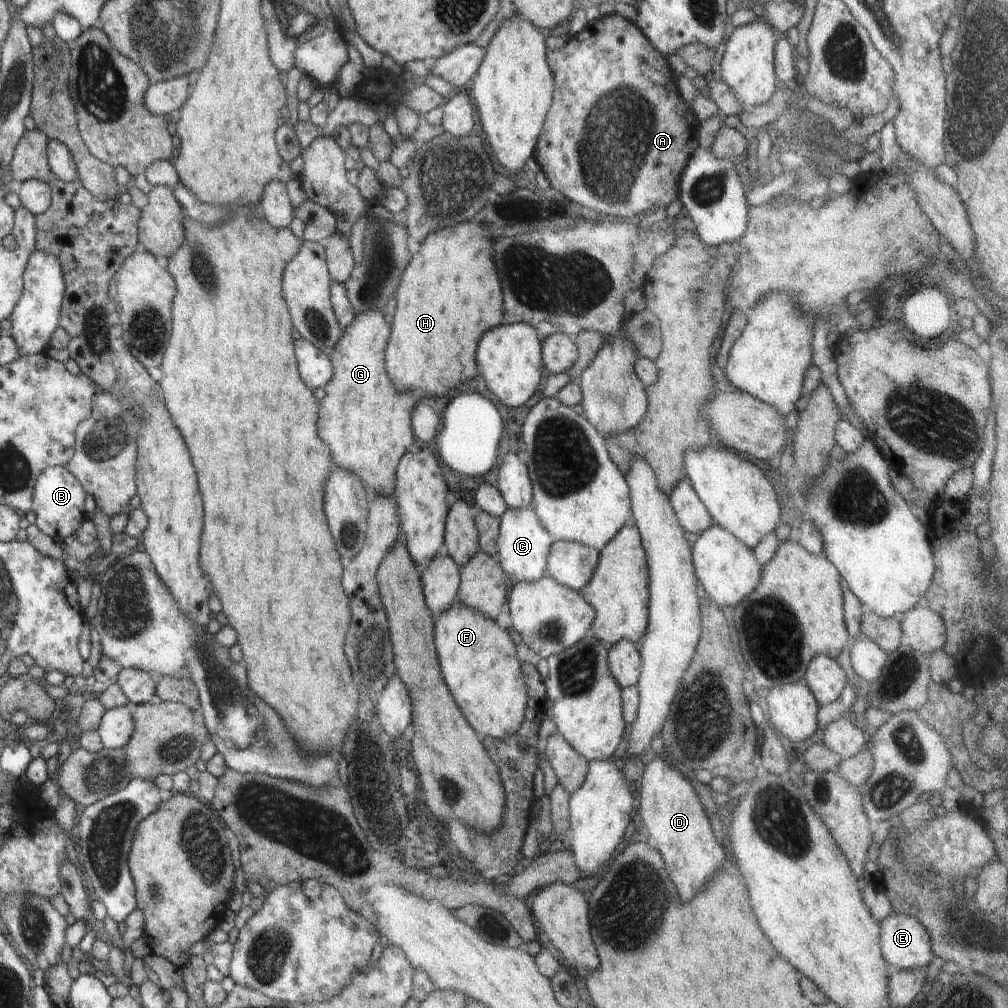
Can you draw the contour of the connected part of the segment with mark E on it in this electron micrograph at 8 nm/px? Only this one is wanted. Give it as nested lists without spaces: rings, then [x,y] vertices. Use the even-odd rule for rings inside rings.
[[[893,912],[879,924],[880,948],[888,964],[900,970],[928,967],[934,954],[930,935],[918,919]]]

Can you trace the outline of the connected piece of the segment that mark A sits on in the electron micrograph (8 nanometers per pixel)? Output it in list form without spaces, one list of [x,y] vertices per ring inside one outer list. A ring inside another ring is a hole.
[[[617,12],[612,15],[605,15],[603,18],[589,23],[583,30],[575,34],[566,46],[559,50],[547,49],[547,61],[554,74],[554,102],[548,110],[546,124],[540,134],[540,142],[534,148],[533,156],[540,164],[546,178],[549,180],[550,188],[564,194],[572,202],[590,208],[594,212],[606,214],[606,216],[616,216],[616,218],[632,218],[639,214],[646,214],[646,210],[662,210],[663,207],[670,206],[671,202],[679,199],[680,177],[686,164],[698,148],[696,144],[701,121],[689,104],[681,97],[677,78],[669,67],[667,58],[660,54],[651,43],[649,38],[637,26],[636,23],[621,17]]]

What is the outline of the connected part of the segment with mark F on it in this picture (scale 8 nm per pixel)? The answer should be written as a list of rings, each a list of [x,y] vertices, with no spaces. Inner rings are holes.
[[[458,600],[450,608],[442,610],[442,614],[435,619],[434,642],[444,682],[466,722],[480,732],[482,738],[488,736],[496,740],[508,740],[519,732],[524,720],[528,694],[512,640],[513,634],[502,629],[494,619],[470,606],[464,606]]]

